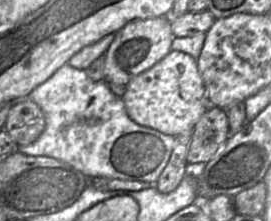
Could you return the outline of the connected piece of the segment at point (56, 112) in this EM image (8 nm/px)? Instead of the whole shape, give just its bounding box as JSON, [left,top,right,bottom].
[18,63,175,183]

